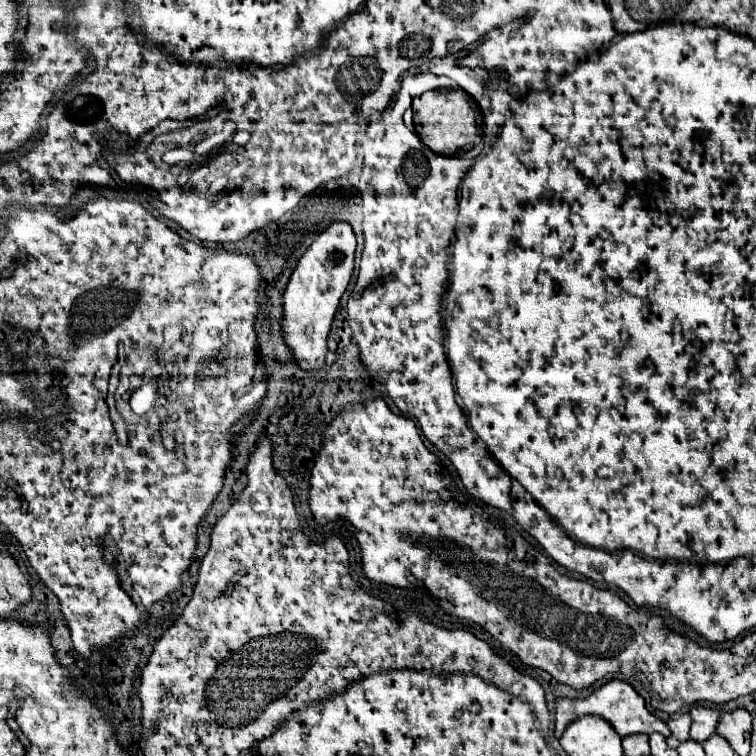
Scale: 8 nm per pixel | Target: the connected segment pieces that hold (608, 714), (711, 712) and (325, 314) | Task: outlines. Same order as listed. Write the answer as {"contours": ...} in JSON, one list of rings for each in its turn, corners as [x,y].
{"contours":[[[[611,680],[607,684],[603,684],[599,690],[595,690],[589,698],[585,700],[569,700],[569,698],[563,698],[557,702],[557,710],[555,710],[555,738],[561,738],[561,734],[565,732],[565,728],[579,720],[581,716],[587,716],[587,714],[595,714],[603,720],[607,720],[615,732],[619,736],[631,736],[631,734],[653,734],[653,732],[659,732],[663,736],[669,736],[669,728],[663,720],[655,718],[647,708],[645,708],[645,700],[633,690],[631,684],[627,682],[621,682],[621,680]]],[[[695,706],[689,710],[691,718],[693,718],[693,726],[691,726],[691,738],[695,742],[705,742],[711,734],[715,734],[717,722],[721,712],[715,708],[703,708],[703,706]]],[[[347,222],[331,224],[323,234],[319,234],[309,250],[301,256],[283,296],[283,340],[291,350],[295,362],[305,372],[321,370],[327,356],[327,334],[331,330],[333,314],[339,300],[351,280],[355,258],[355,234]]]]}

